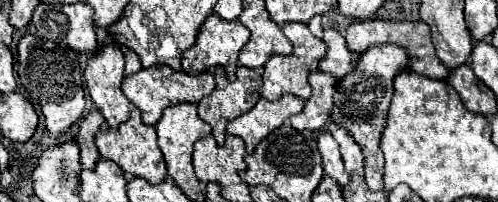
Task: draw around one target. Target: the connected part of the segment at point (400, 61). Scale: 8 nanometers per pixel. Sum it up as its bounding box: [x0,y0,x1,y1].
[332,44,408,186]

